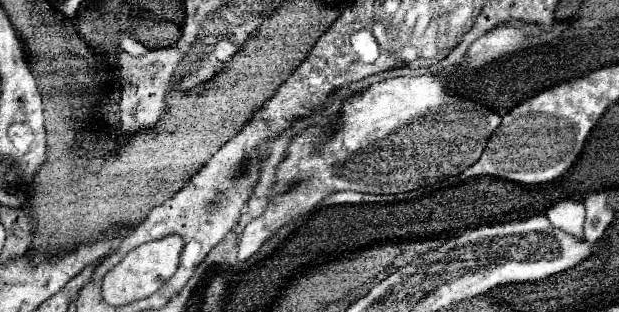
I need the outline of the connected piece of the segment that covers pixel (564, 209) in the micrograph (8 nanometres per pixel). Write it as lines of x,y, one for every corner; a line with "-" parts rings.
563,199
559,203
555,203
549,211
547,211
549,221
563,229
569,235
575,235
577,239
583,239
583,221
585,221
585,207
581,201
575,199

